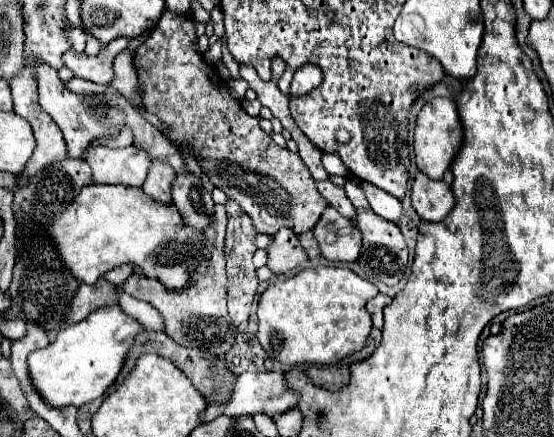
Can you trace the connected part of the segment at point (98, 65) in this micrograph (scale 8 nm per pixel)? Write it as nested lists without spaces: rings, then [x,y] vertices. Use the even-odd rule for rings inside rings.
[[[118,37],[118,39],[110,41],[96,57],[88,57],[84,53],[76,53],[76,51],[68,49],[62,55],[62,61],[64,61],[64,67],[68,67],[74,73],[74,77],[82,77],[82,79],[106,85],[114,77],[114,71],[112,71],[114,57],[122,49],[126,49],[128,43],[130,43],[128,37]]]

